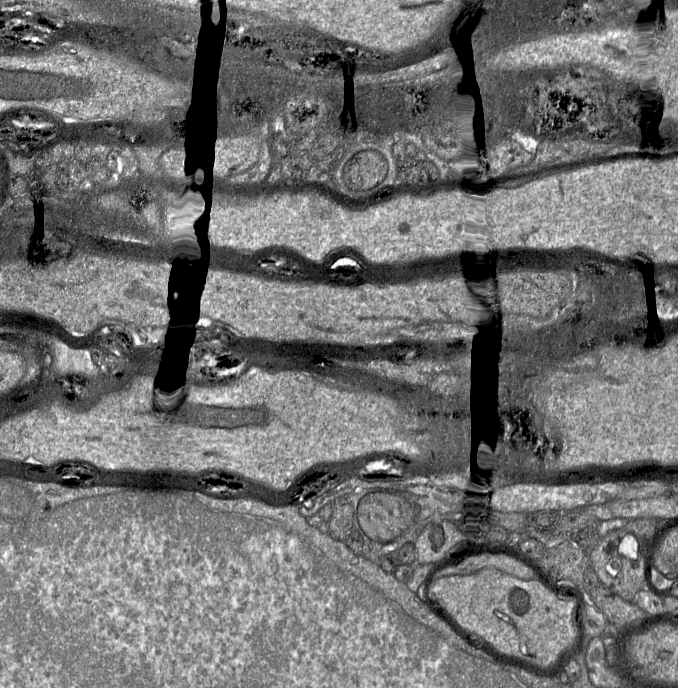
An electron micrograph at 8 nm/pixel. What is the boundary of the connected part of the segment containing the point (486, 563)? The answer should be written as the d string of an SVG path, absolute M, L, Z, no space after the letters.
M481 554L443 573L447 575L472 574L484 568L495 568L522 580L535 579L535 572L522 562L507 554Z

